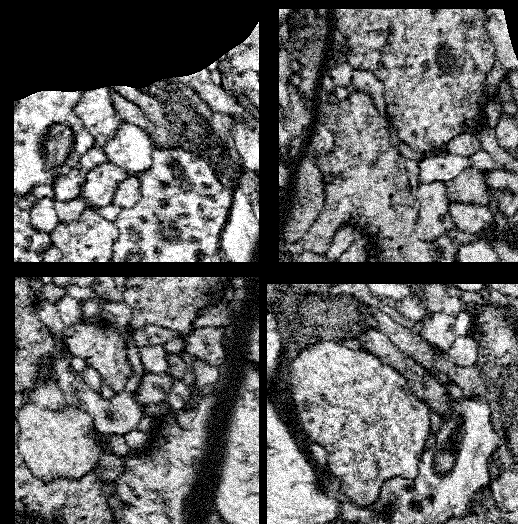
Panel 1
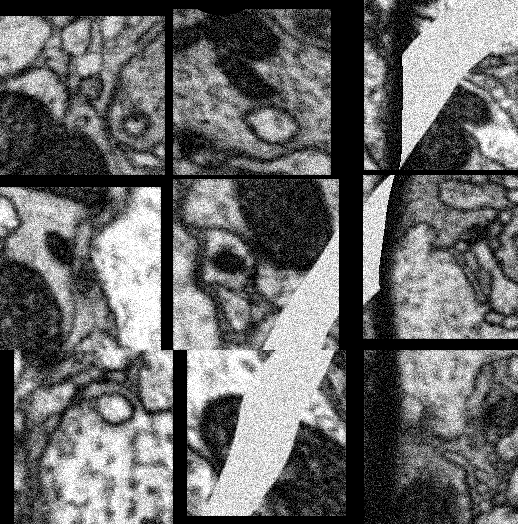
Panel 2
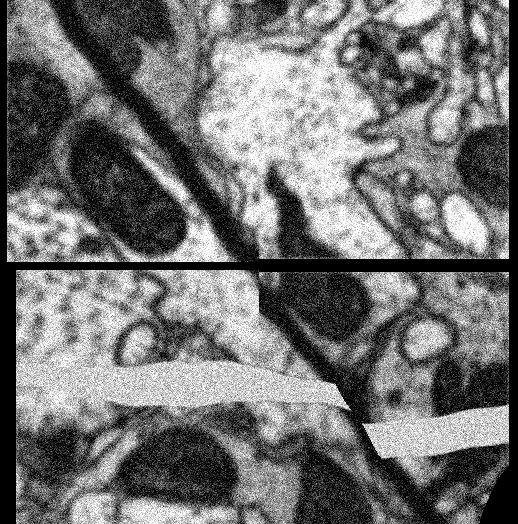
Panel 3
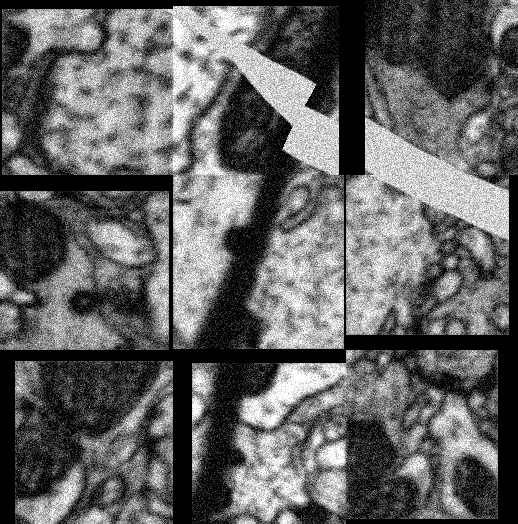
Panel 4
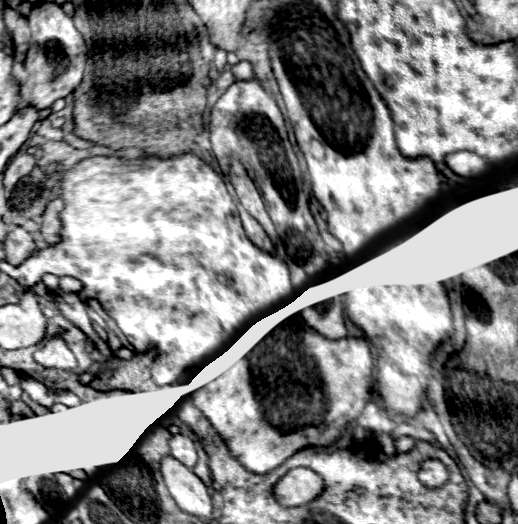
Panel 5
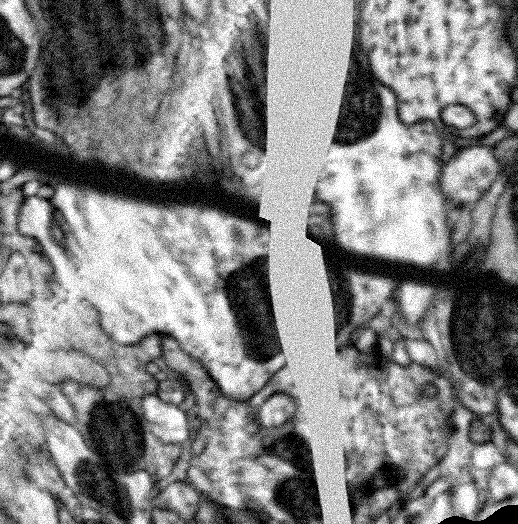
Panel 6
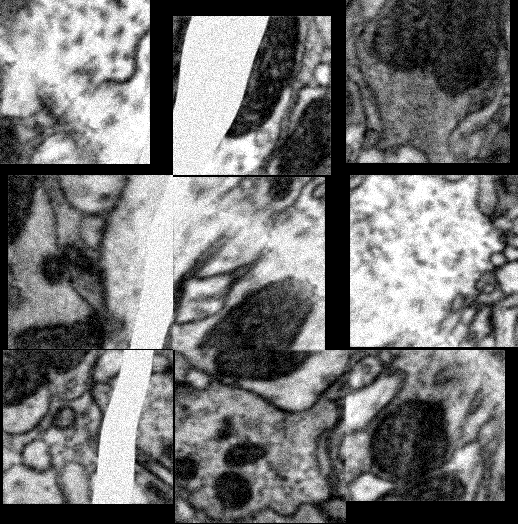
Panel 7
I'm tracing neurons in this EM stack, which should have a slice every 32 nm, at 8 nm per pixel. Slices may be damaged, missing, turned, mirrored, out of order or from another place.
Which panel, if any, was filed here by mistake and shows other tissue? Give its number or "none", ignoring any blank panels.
1

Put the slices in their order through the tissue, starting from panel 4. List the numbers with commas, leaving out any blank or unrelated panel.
4, 7, 6, 2, 5, 3

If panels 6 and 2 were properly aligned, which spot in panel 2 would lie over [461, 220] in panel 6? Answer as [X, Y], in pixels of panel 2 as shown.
[103, 314]

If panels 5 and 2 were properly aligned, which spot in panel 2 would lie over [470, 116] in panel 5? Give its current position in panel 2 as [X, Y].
[102, 464]

